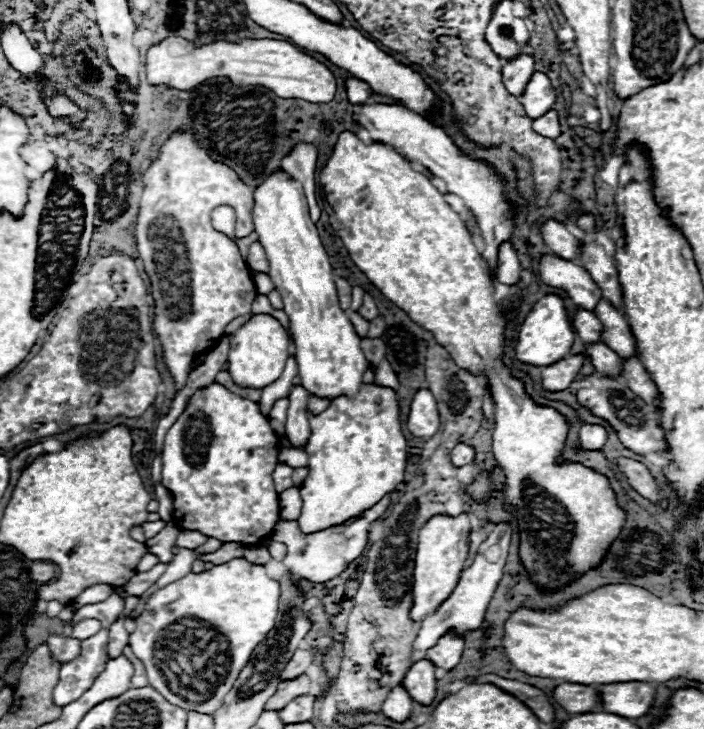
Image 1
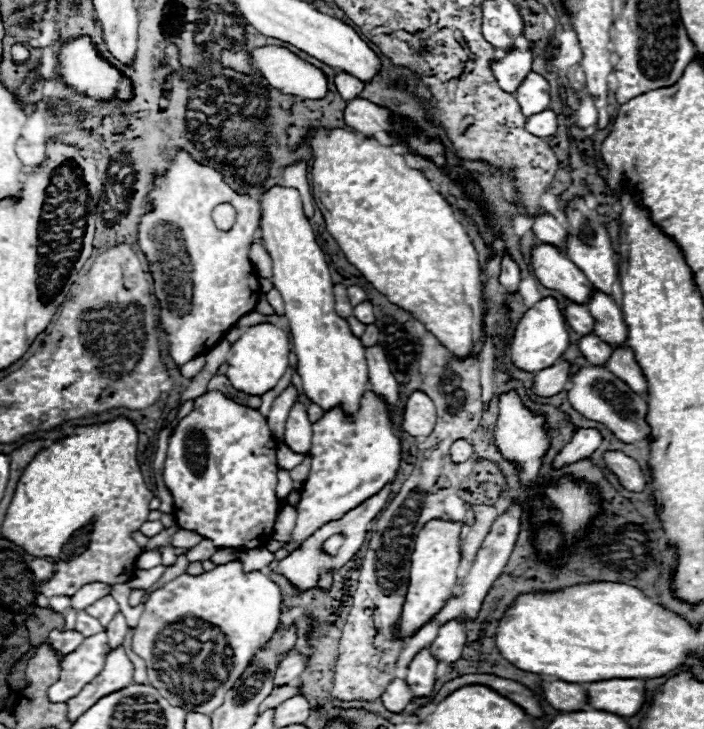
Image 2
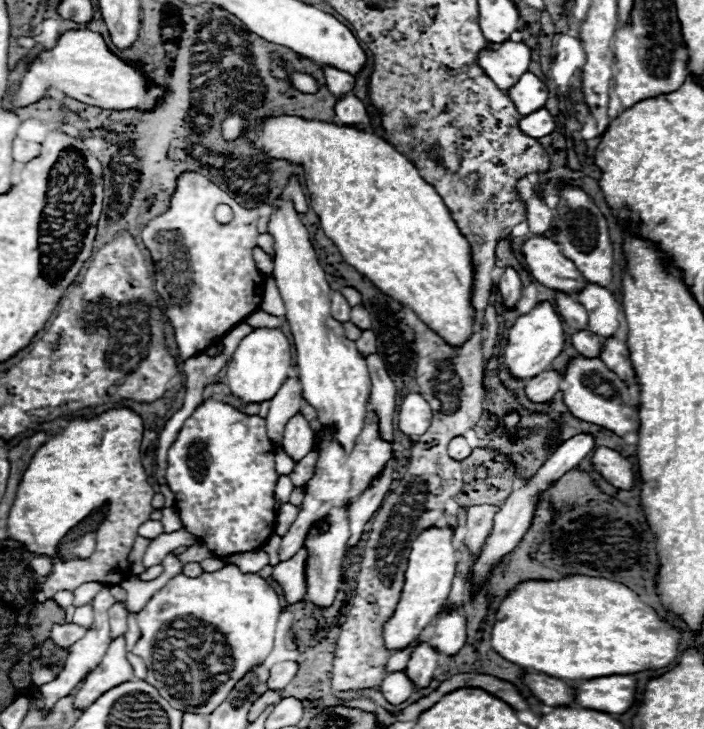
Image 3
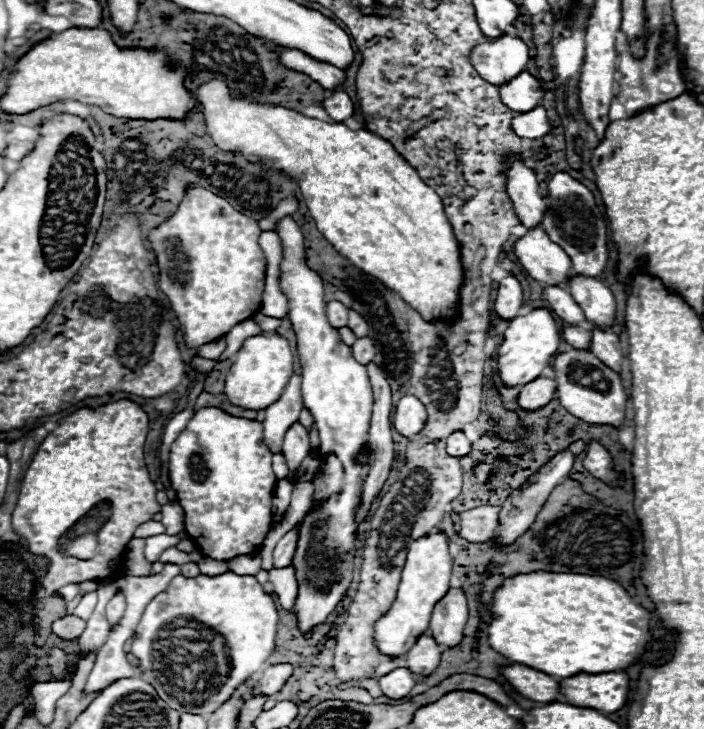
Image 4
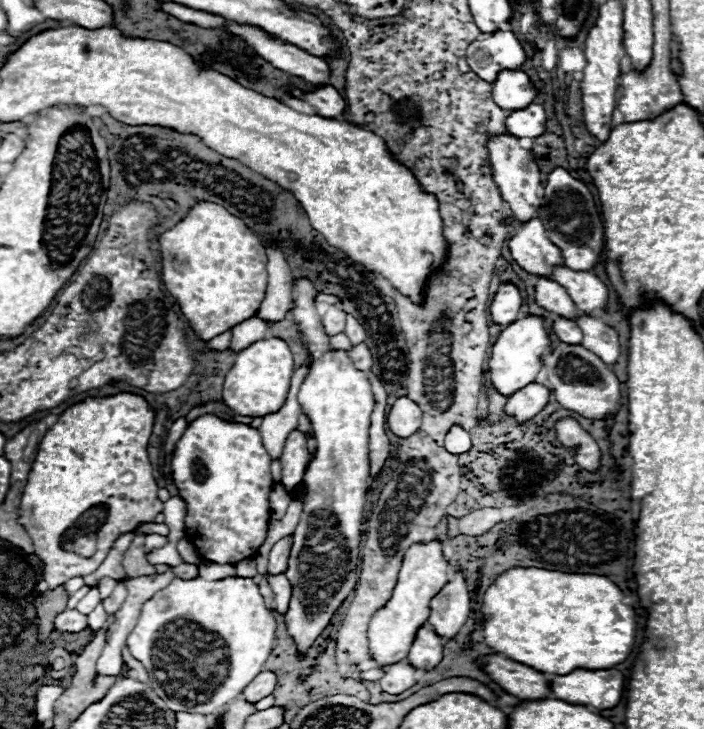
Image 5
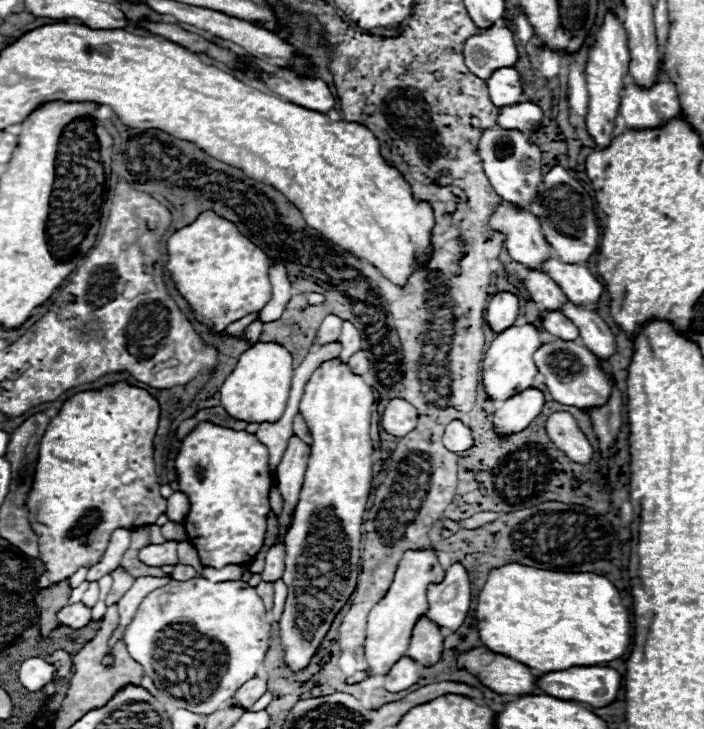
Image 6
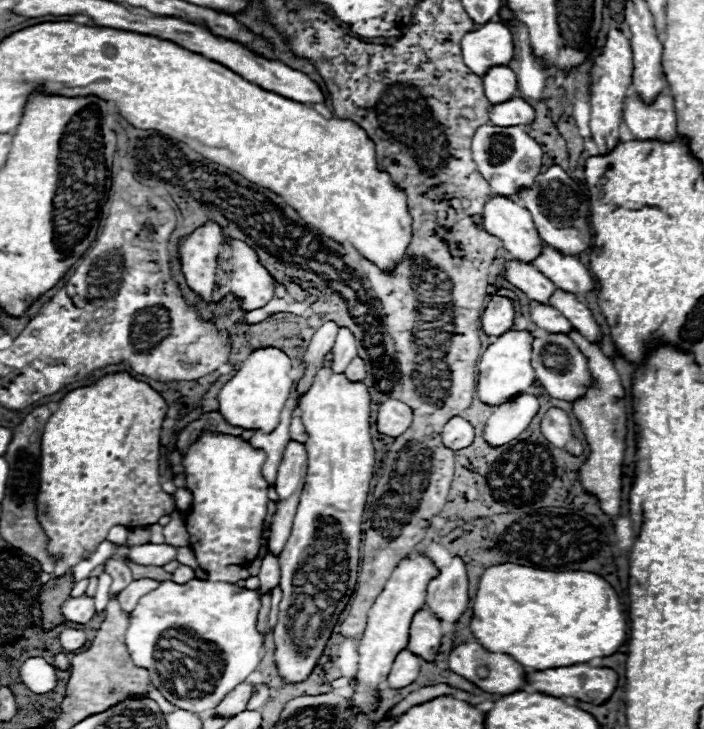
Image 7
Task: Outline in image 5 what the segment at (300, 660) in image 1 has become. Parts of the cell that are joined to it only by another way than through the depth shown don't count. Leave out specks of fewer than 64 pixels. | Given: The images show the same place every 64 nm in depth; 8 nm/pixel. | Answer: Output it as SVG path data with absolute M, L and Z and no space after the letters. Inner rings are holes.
M270 670L260 672L260 674L244 688L246 700L248 700L248 702L258 702L260 698L270 696L270 694L274 692L274 688L276 688L276 682L278 682L278 678L276 678L274 672L270 672Z

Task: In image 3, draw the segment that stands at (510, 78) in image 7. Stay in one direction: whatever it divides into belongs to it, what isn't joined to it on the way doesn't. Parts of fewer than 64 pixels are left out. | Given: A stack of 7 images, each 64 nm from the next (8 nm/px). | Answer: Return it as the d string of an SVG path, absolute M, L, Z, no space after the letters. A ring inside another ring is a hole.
M526 72L522 80L518 80L518 84L508 90L508 96L518 106L518 112L526 116L538 108L544 108L548 100L548 86L536 74Z

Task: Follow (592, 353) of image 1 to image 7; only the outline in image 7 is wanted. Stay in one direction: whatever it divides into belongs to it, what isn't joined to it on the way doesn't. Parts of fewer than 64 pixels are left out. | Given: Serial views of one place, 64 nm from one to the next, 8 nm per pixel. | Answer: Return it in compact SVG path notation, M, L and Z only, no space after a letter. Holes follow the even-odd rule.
M536 304L532 308L532 320L540 328L544 328L552 334L568 334L570 330L574 330L574 326L562 316L562 312L558 312L552 306L544 306L544 304Z

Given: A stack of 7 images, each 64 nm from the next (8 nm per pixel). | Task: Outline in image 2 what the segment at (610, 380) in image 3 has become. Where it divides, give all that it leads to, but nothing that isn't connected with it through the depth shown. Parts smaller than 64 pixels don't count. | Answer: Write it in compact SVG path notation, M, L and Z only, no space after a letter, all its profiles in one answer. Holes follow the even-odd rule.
M586 366L586 368L580 368L578 372L574 372L570 376L568 400L574 406L574 410L578 410L588 420L606 424L616 434L618 440L622 440L626 444L648 442L650 426L646 422L646 414L648 414L646 400L640 394L636 394L634 390L630 390L626 386L626 382L618 380L618 376L614 376L604 366Z

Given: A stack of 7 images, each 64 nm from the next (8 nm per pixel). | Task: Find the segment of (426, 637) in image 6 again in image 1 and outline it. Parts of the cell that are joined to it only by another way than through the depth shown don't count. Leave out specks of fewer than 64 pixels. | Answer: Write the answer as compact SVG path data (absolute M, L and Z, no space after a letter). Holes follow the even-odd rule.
M418 660L404 676L404 688L414 702L430 706L436 696L436 678L434 664L428 660Z

